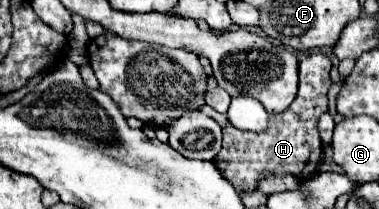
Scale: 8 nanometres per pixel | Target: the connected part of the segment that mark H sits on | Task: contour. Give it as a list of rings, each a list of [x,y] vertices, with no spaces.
[[[314,52],[300,60],[300,88],[296,100],[282,114],[269,117],[268,130],[262,134],[242,132],[234,126],[224,128],[224,144],[216,156],[216,166],[222,176],[238,190],[254,190],[258,180],[266,174],[292,174],[300,180],[310,178],[322,158],[322,140],[318,136],[318,118],[328,110],[328,88],[330,88],[330,58]]]

